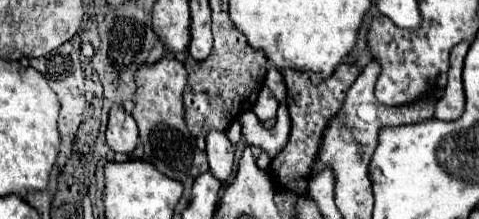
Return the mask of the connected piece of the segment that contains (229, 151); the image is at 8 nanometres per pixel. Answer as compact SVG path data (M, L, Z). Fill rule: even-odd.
M211 130L207 134L207 158L209 158L209 170L219 180L225 182L231 176L233 170L233 146L229 138L223 132Z

